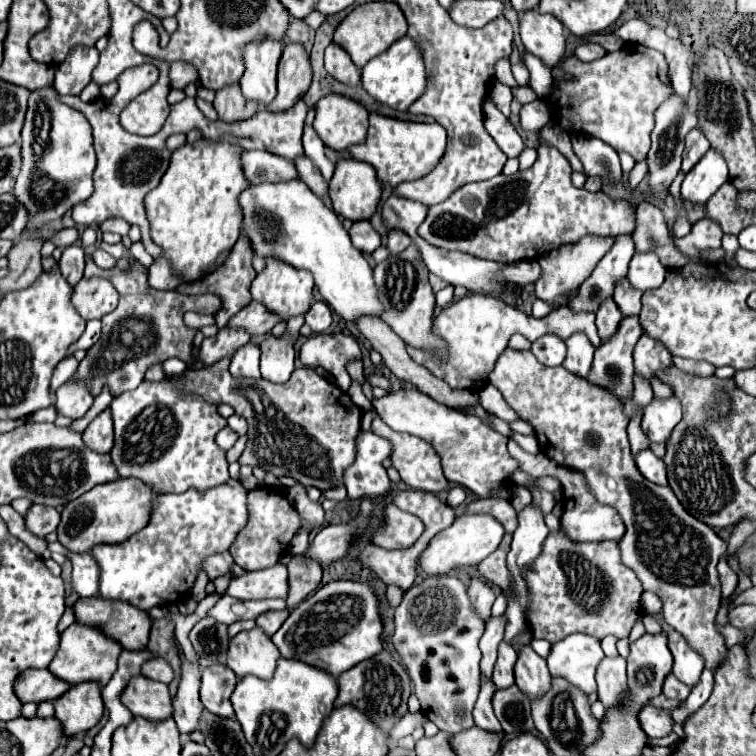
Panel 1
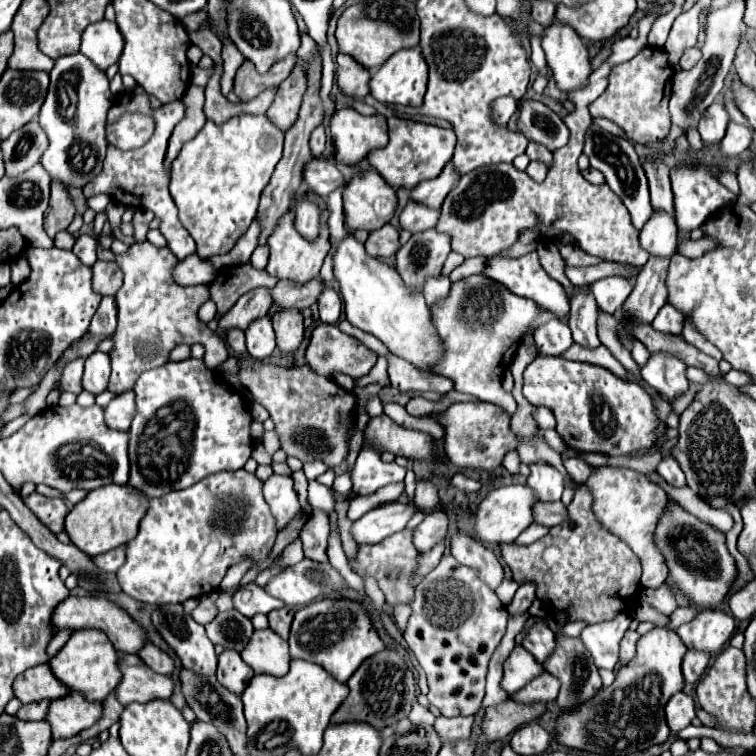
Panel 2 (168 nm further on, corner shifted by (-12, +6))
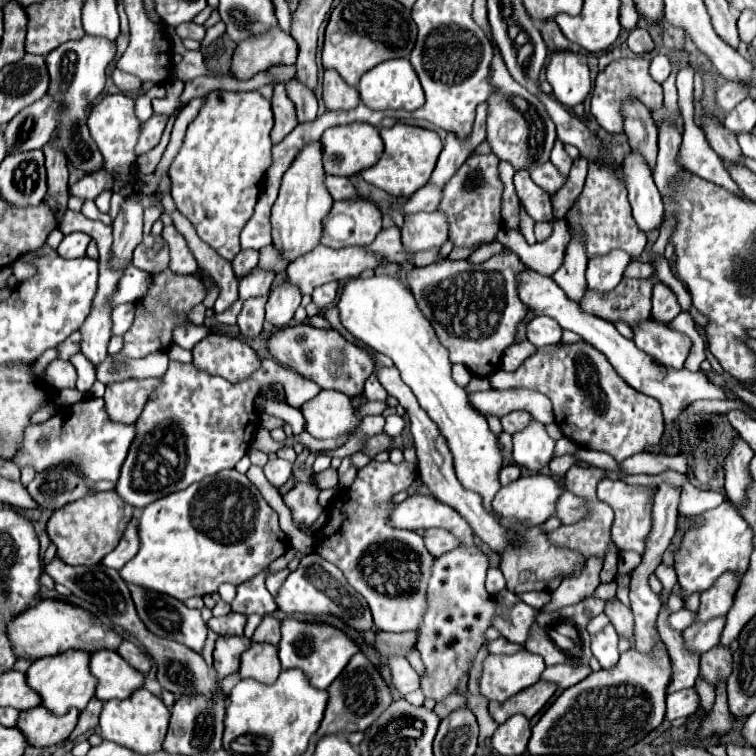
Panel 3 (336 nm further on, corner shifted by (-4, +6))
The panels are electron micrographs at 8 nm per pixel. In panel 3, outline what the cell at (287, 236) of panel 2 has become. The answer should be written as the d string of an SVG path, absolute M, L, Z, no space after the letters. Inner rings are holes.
M320 142L304 146L282 178L278 200L272 206L270 224L272 224L272 246L288 262L294 262L296 258L312 252L320 244L322 224L334 202L332 196L324 190L322 178L324 178L324 170L322 170Z

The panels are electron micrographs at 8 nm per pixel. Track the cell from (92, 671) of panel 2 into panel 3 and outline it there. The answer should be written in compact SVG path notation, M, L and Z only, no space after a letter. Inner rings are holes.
M66 650L56 656L38 658L26 672L28 686L40 692L42 704L50 708L54 714L66 714L70 708L84 710L96 692L96 678L92 676L88 664L90 664L90 652L84 650Z

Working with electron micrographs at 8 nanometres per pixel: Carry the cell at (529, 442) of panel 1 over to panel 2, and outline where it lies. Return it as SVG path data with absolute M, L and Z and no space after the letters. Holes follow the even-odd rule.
M478 274L454 282L448 296L432 306L432 318L446 348L442 362L434 370L454 380L458 392L494 402L514 414L516 400L502 388L502 376L512 364L526 328L538 328L550 314L540 312L532 300L520 298L498 282L488 280L488 276Z

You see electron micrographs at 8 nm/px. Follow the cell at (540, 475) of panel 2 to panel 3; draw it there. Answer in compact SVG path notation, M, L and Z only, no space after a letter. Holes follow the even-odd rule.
M532 422L514 440L514 462L530 474L540 474L546 470L548 462L554 458L554 440L546 434L544 424Z

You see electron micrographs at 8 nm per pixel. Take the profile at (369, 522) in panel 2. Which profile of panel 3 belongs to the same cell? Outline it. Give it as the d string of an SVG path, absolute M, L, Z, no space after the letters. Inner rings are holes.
M408 496L404 502L396 504L388 516L388 524L392 528L402 530L426 530L426 528L444 528L452 530L460 546L474 548L474 532L452 510L450 506L444 506L442 502L436 502L432 496Z

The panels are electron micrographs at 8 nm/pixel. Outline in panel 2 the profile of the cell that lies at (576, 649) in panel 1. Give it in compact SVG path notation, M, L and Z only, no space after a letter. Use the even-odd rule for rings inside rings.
M620 612L614 620L606 620L600 624L590 624L582 630L580 638L584 646L590 650L594 664L598 668L614 670L618 662L618 644L628 630L632 616L628 612Z

